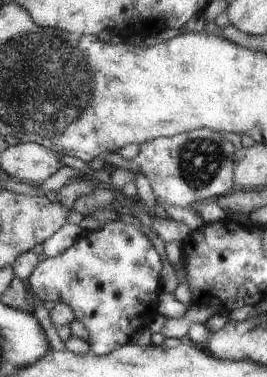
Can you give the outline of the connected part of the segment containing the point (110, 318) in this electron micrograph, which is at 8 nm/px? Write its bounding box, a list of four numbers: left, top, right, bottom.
[26,220,161,355]

